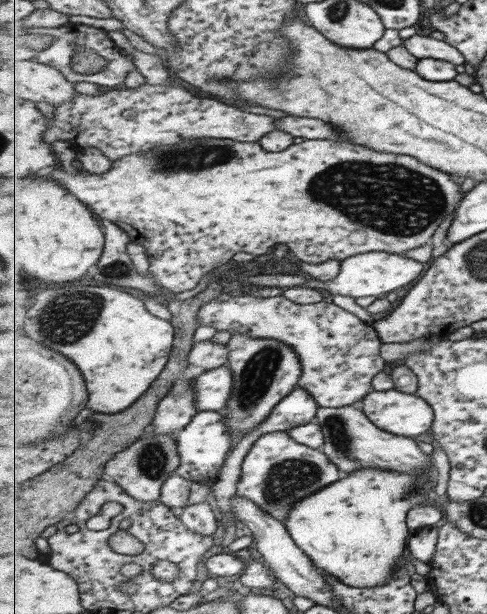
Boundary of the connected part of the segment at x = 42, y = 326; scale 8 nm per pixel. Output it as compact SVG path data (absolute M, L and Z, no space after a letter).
M76 282L44 285L44 290L38 291L38 296L28 293L27 298L30 312L22 333L34 338L36 342L48 344L50 348L64 353L64 356L80 364L90 392L87 408L94 413L114 415L126 411L147 392L160 374L163 374L170 360L175 344L175 325L150 314L144 306L144 300L128 292L109 285L82 286Z

